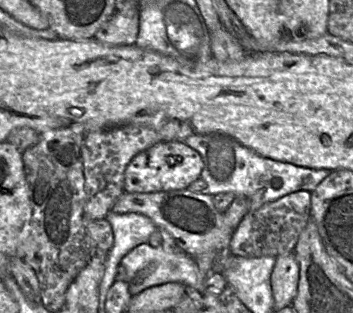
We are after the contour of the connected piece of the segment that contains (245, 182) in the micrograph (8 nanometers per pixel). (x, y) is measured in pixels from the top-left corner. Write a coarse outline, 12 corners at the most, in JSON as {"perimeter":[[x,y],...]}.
{"perimeter":[[222,133],[184,141],[203,161],[206,194],[249,211],[314,191],[329,169],[265,158]]}

